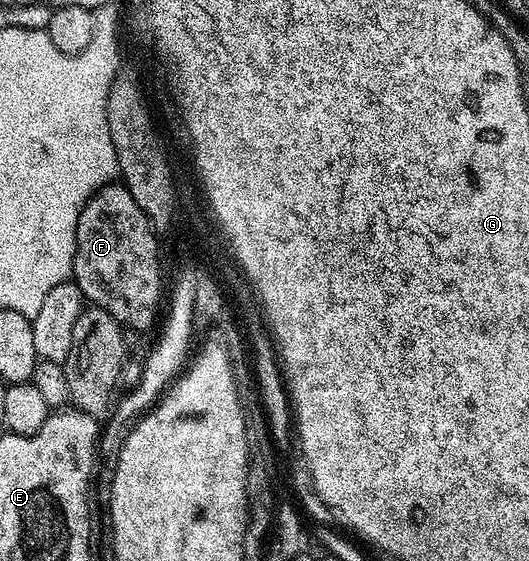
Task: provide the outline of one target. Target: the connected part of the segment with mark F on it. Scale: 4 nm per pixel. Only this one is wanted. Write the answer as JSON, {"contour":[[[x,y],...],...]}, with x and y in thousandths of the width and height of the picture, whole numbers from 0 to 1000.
{"contour":[[[233,330],[189,335],[183,346],[163,353],[161,371],[147,381],[136,503],[174,545],[191,547],[231,585],[282,590],[299,581],[306,554],[304,447],[297,426],[299,414],[289,410],[278,380],[255,365]]]}

